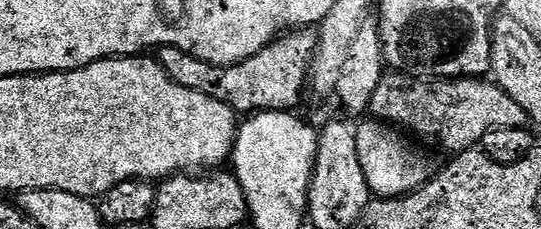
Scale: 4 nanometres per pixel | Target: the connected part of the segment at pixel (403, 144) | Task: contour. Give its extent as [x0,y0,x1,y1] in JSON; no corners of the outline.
[356,119,432,198]

